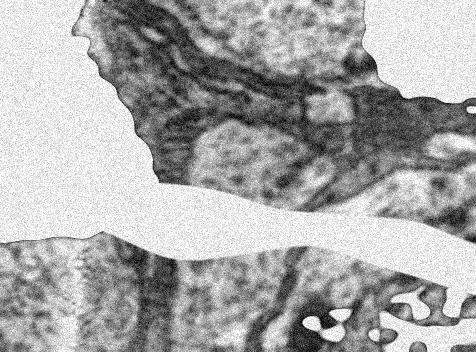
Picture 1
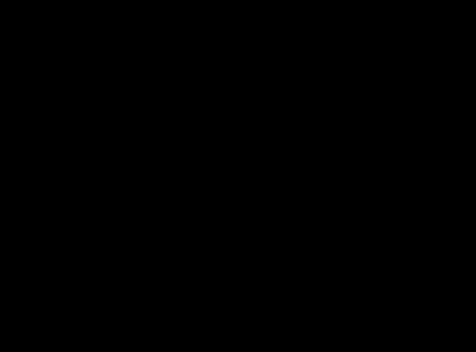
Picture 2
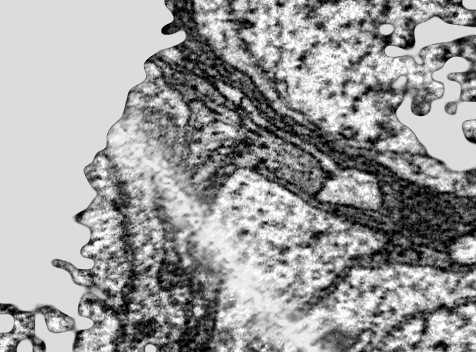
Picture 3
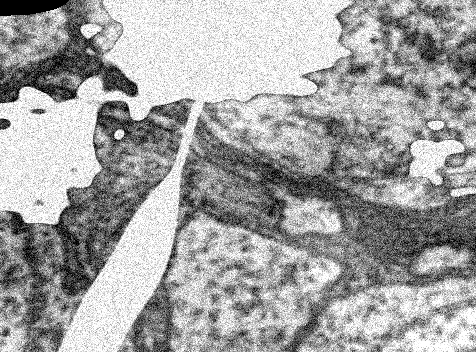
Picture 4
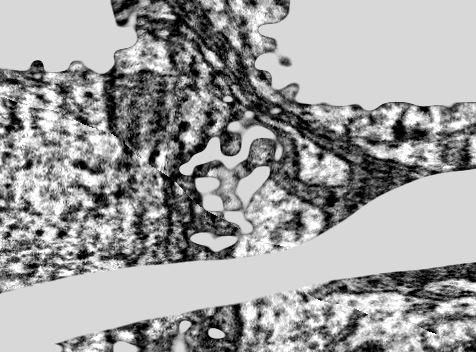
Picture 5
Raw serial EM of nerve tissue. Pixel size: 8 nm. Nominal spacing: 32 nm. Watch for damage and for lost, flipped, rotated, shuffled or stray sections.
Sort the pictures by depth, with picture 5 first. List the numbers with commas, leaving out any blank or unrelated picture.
5, 1, 4, 3

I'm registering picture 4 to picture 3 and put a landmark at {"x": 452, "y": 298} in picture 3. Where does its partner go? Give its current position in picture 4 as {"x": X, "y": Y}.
{"x": 424, "y": 311}

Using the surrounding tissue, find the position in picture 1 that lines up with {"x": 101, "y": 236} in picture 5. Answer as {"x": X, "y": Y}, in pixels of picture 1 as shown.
{"x": 56, "y": 254}

